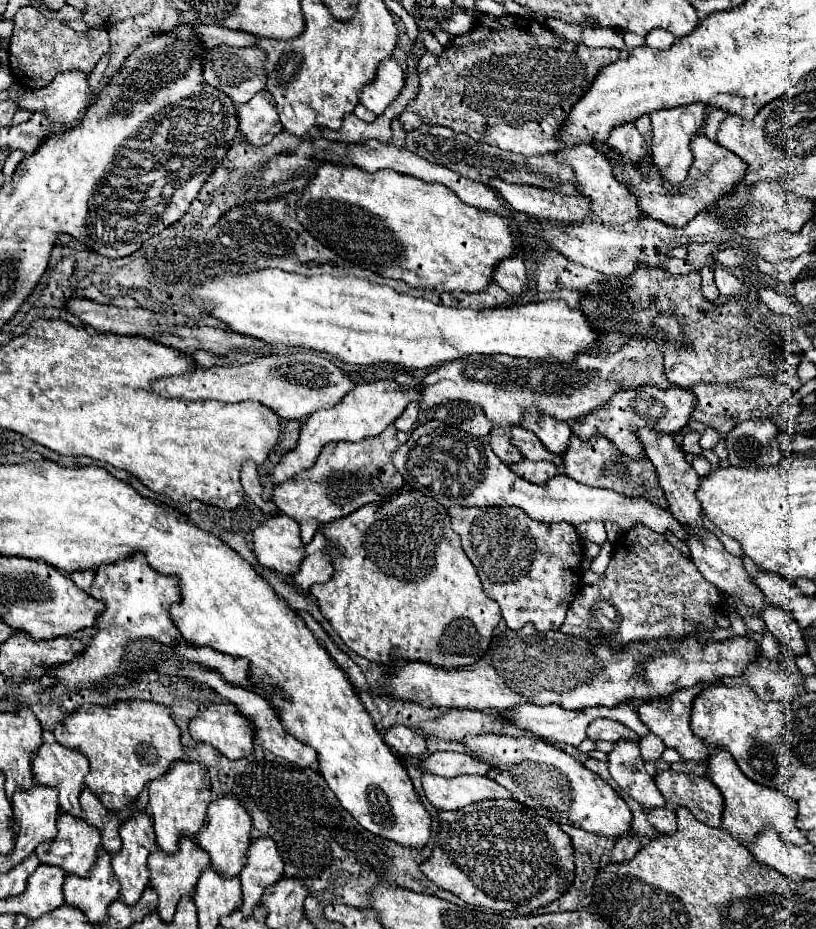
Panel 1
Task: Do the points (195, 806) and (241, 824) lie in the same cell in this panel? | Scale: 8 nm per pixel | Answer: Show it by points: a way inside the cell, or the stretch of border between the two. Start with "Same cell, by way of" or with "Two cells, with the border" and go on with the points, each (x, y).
Two cells, with the border (195, 839), (196, 834), (205, 824), (208, 806), (214, 798)

